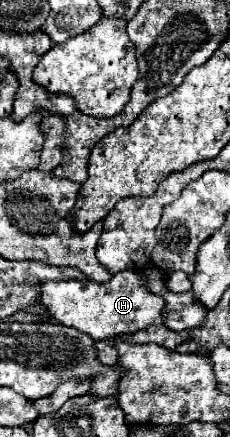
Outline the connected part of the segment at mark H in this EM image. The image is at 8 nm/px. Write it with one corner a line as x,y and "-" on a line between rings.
136,271
116,273
108,283
96,285
92,281
46,281
40,285
38,303
60,323
66,327
74,327
80,333
90,335
94,341
112,339
114,335
128,335
148,325
164,323
164,299
150,293
146,289
144,275

